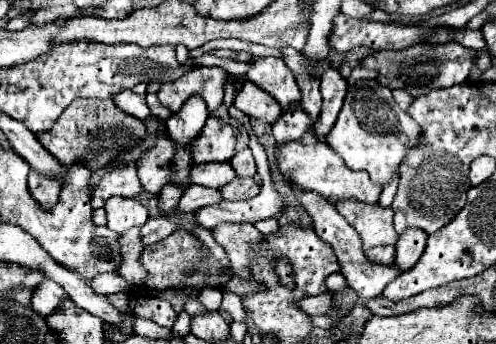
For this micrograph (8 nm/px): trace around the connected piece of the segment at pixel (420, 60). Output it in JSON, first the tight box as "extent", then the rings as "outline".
{"extent":[363,40,477,96],"outline":[[[449,40],[445,44],[433,44],[433,42],[419,42],[415,46],[403,48],[403,50],[381,50],[363,60],[365,68],[373,68],[379,72],[377,80],[383,86],[403,88],[411,96],[423,96],[431,90],[449,88],[455,84],[461,84],[467,80],[469,70],[477,64],[477,52],[471,48],[461,46],[455,40]]]}

